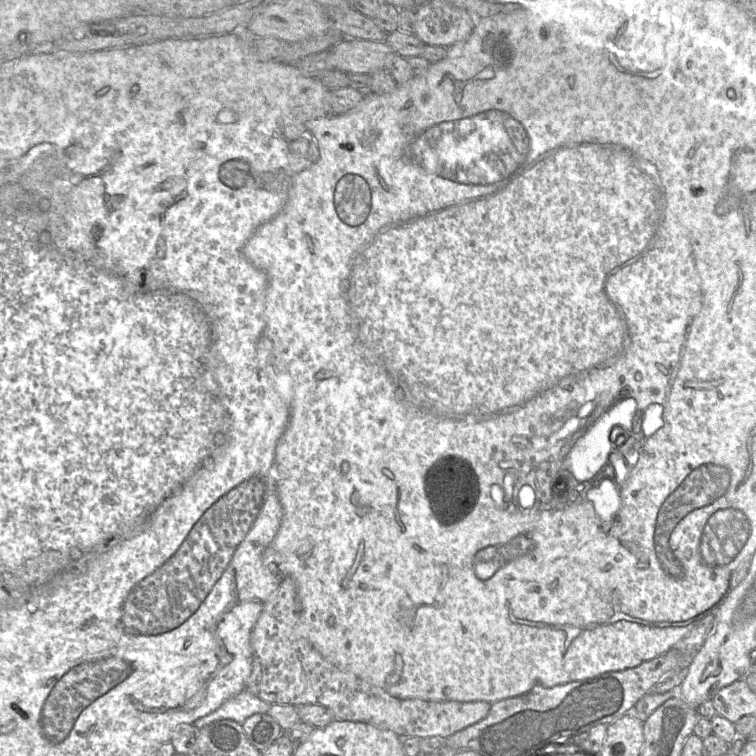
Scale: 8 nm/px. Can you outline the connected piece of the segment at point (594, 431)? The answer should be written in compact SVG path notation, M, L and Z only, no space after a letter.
M623 398L605 412L576 441L565 458L565 467L579 482L590 481L600 469L608 463L608 457L614 449L622 445L622 431L629 431L635 413L639 410L633 398Z

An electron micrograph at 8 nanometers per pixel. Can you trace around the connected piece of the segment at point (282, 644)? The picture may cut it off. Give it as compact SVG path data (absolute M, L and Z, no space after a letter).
M283 578L264 604L250 643L253 662L245 690L271 705L321 705L332 712L334 721L367 723L391 730L401 738L447 738L485 718L492 705L486 701L398 699L355 674L338 669L300 634L297 589L292 578Z

